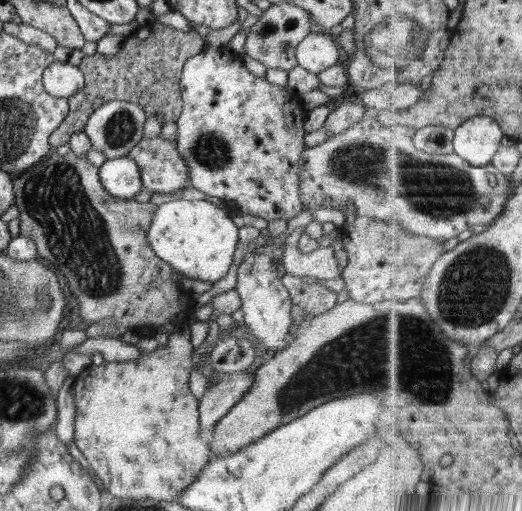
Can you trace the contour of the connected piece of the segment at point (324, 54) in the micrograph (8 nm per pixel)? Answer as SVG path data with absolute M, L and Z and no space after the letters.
M314 31L298 43L295 55L297 64L314 74L344 61L342 49L335 39L328 33Z

